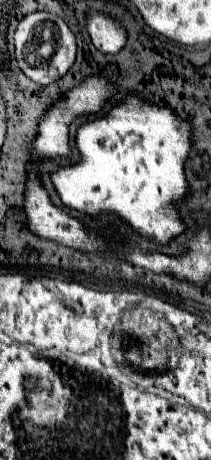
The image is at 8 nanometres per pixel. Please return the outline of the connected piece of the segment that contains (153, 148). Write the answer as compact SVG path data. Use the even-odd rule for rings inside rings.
M130 95L106 117L88 121L78 129L76 147L80 151L80 163L56 171L52 183L66 207L92 217L116 213L140 235L168 243L168 239L184 231L174 203L188 193L184 161L192 147L190 135L188 121L178 119L168 107L154 107ZM62 175L70 175L70 179L62 179Z

